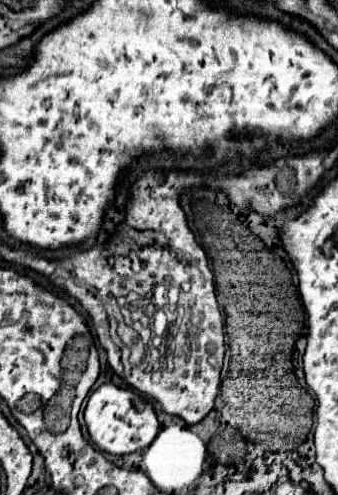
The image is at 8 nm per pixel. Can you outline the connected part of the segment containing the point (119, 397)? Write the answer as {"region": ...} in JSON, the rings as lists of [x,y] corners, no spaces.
{"region":[[[102,384],[90,394],[84,410],[84,420],[92,442],[100,450],[110,454],[132,454],[136,450],[148,448],[160,428],[154,406],[142,394],[134,390],[118,388],[114,384]]]}

